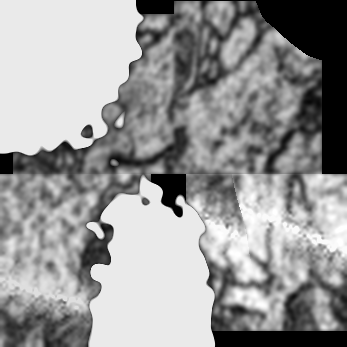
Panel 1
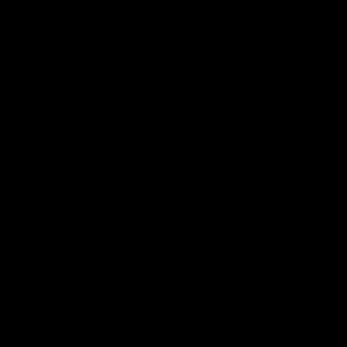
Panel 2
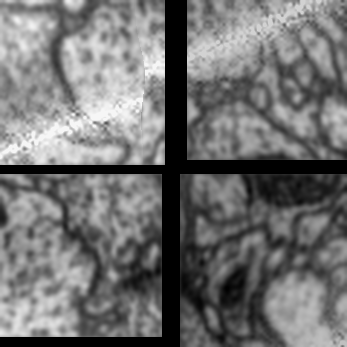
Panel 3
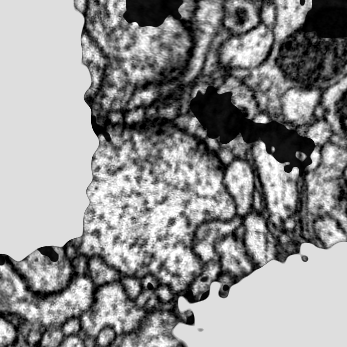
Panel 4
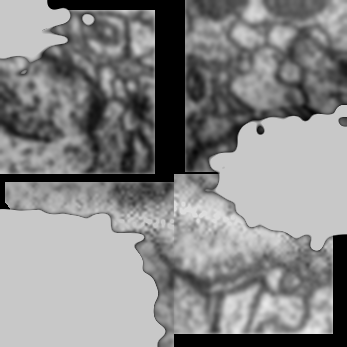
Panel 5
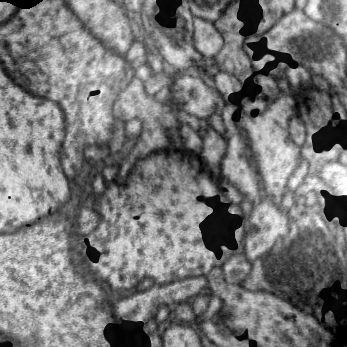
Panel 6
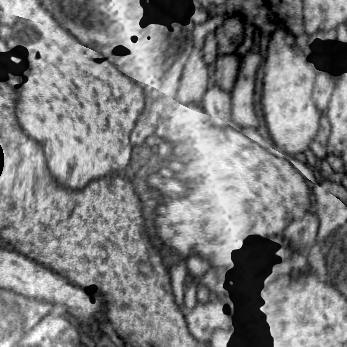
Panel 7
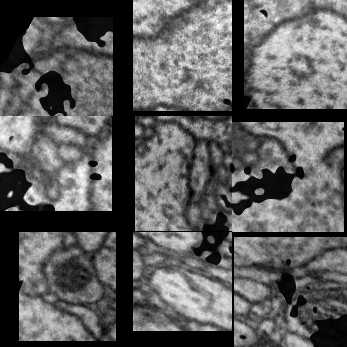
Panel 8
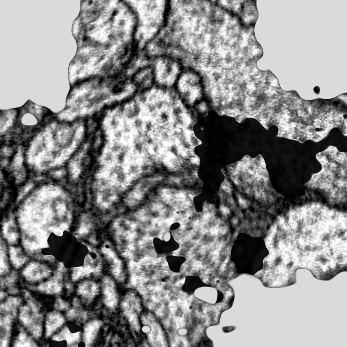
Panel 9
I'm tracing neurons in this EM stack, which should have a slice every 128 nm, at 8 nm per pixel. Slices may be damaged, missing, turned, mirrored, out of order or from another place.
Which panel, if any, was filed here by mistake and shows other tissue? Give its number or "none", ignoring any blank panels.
1

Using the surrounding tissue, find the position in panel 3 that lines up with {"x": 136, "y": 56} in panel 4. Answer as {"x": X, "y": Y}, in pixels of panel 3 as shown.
{"x": 121, "y": 215}

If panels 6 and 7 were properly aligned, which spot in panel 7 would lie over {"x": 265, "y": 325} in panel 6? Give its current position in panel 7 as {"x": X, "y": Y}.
{"x": 301, "y": 318}

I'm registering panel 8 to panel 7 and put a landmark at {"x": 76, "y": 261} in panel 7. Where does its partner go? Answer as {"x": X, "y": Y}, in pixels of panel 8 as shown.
{"x": 192, "y": 28}

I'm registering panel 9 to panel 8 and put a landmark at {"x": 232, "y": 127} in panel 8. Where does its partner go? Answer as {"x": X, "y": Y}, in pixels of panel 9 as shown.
{"x": 264, "y": 223}

